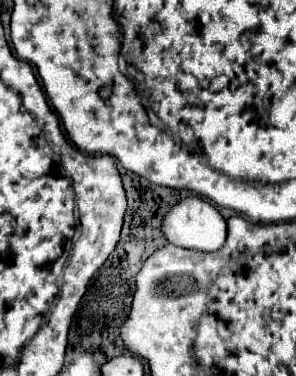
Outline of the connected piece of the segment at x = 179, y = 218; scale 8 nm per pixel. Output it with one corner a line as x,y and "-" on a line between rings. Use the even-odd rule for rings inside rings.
187,196
177,206
173,206
163,218
163,232
167,240
181,248
193,248
201,252
215,252
227,240
227,222
225,218
205,200
197,196

